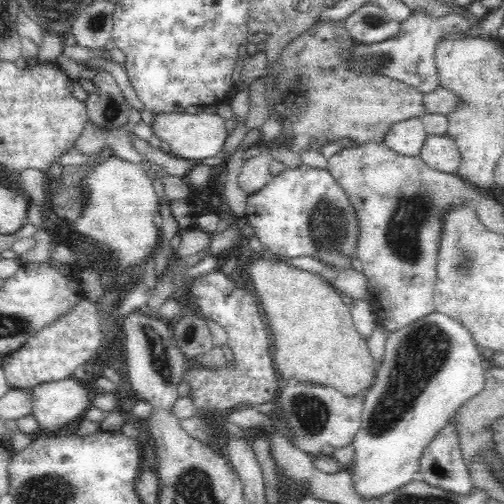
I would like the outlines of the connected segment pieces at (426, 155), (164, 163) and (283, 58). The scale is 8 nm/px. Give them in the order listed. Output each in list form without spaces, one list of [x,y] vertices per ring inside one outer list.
[[[428,135],[419,157],[434,170],[452,174],[458,170],[461,154],[448,135]]]
[[[130,137],[132,146],[144,156],[145,160],[152,164],[157,164],[163,168],[165,174],[174,175],[184,179],[188,171],[195,165],[195,161],[189,161],[185,158],[180,158],[173,153],[166,153],[160,147],[152,147],[148,141]]]
[[[327,20],[327,21],[316,21],[308,30],[305,30],[302,34],[295,36],[288,46],[282,50],[280,58],[276,60],[276,64],[270,69],[270,74],[266,76],[266,104],[268,107],[268,114],[276,114],[278,120],[282,123],[282,132],[280,136],[276,138],[276,142],[287,144],[291,138],[300,138],[303,136],[306,140],[312,138],[319,147],[322,147],[326,144],[330,144],[335,140],[340,140],[340,138],[350,138],[352,142],[357,143],[358,145],[366,144],[367,142],[382,143],[386,134],[390,131],[390,128],[396,124],[396,122],[401,122],[408,120],[408,118],[422,118],[426,114],[426,109],[424,109],[424,94],[420,93],[418,90],[415,90],[412,86],[401,82],[400,80],[393,80],[388,76],[383,76],[382,74],[361,74],[360,72],[355,72],[349,68],[349,60],[347,60],[347,55],[349,51],[353,48],[354,39],[350,36],[348,30],[344,25],[343,20]]]

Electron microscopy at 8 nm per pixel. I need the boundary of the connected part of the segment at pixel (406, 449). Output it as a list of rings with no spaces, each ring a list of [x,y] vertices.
[[[436,311],[389,334],[374,382],[362,394],[360,428],[351,442],[353,465],[348,471],[356,494],[362,498],[380,498],[419,476],[424,448],[448,424],[456,410],[484,388],[483,361],[480,349],[464,325]]]

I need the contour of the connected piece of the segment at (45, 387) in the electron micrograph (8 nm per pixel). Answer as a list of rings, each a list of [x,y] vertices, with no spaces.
[[[74,376],[40,382],[28,391],[32,397],[32,414],[42,432],[58,432],[72,422],[77,423],[92,406],[88,390]]]

